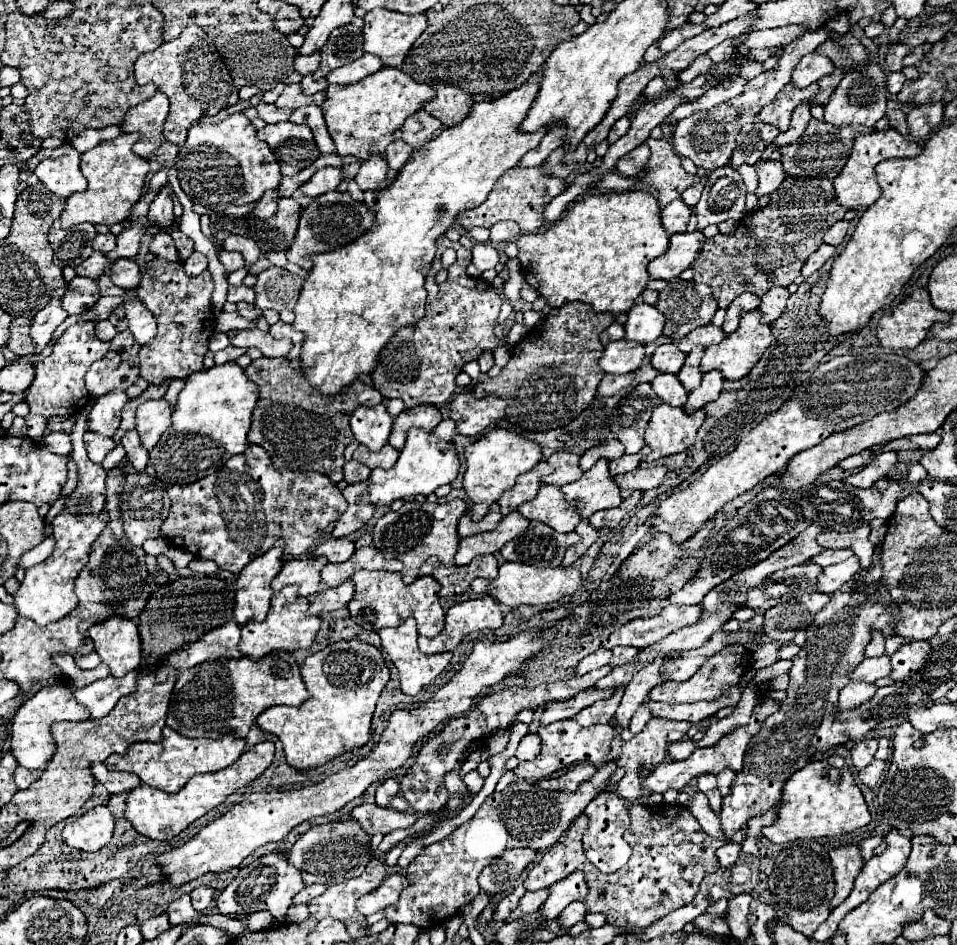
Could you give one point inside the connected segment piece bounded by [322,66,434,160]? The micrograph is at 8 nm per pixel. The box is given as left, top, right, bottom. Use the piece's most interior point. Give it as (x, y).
(369, 111)

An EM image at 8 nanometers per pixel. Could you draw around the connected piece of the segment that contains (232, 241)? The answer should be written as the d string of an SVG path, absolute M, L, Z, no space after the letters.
M232 234L230 238L226 238L226 240L222 242L222 248L242 252L242 254L244 254L244 260L246 260L246 266L254 264L254 262L258 260L258 256L260 256L260 248L258 248L258 244L256 244L252 238L248 238L248 236L240 236L240 234L238 234L238 236Z

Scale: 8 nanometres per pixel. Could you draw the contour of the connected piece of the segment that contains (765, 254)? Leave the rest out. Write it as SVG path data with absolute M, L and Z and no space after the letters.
M786 176L782 186L770 194L768 206L746 214L734 234L706 238L698 258L692 262L694 280L712 286L720 308L728 308L744 292L762 296L772 286L788 286L800 276L800 268L808 256L820 248L826 230L842 220L844 214L846 208L838 204L830 180Z

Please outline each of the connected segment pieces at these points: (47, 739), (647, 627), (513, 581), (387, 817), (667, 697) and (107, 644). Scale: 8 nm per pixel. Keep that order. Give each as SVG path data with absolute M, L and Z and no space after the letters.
M46 686L20 706L12 722L12 754L22 768L44 768L54 754L54 740L50 736L50 724L56 720L88 720L90 712L74 700L68 686Z
M666 606L658 616L632 620L622 624L610 638L604 642L604 648L614 646L634 646L634 648L646 648L654 642L660 642L674 630L682 630L686 626L694 626L698 622L698 614L702 614L702 606Z
M580 560L574 562L572 566L564 568L536 568L530 564L516 564L516 562L504 562L500 566L500 574L494 580L486 578L476 578L472 582L472 590L476 594L488 594L496 598L500 604L506 606L520 606L520 604L532 604L532 606L542 606L550 602L558 602L566 594L574 594L576 588L580 586Z
M360 804L350 814L348 820L358 820L366 834L390 834L398 828L412 826L418 818L412 812L396 812L392 808L380 808L378 804Z
M732 644L732 646L726 646L724 650L720 650L718 654L714 654L712 658L706 660L706 664L686 682L662 682L658 686L654 686L648 694L650 700L656 700L656 702L664 703L691 703L700 701L712 701L714 698L718 698L722 692L728 690L728 686L736 684L740 680L740 676L746 672L746 664L748 664L748 670L750 670L750 664L752 664L752 656L750 652L744 648L744 646L738 646L738 644Z
M110 616L104 622L90 626L88 630L96 652L102 662L108 664L114 678L122 678L126 672L136 670L140 664L140 638L134 620Z

